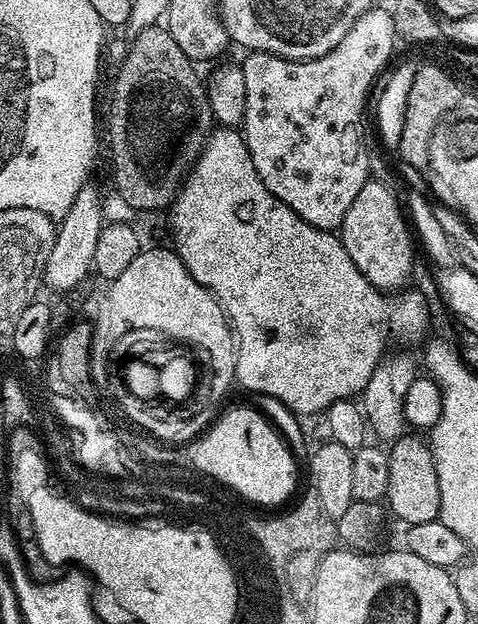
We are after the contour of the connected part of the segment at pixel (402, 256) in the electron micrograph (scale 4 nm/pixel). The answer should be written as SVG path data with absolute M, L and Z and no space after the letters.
M369 178L358 190L358 198L346 210L344 220L339 226L338 235L344 243L350 262L362 270L362 274L375 288L381 290L400 290L412 276L412 263L416 252L412 249L414 236L406 219L405 209L396 201L396 196L376 178Z

